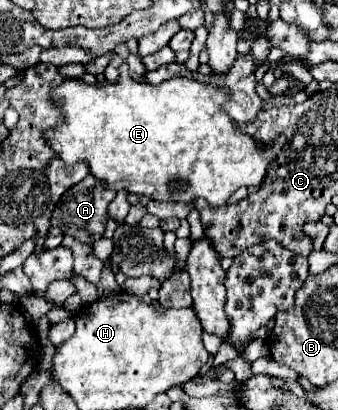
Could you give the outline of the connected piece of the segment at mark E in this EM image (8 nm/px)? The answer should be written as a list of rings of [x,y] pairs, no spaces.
[[[122,76],[116,84],[108,84],[108,82],[102,82],[102,84],[86,84],[82,80],[64,80],[60,86],[56,86],[50,94],[50,100],[54,106],[60,106],[62,114],[64,114],[64,120],[60,124],[56,124],[52,130],[44,132],[44,140],[50,142],[52,150],[66,162],[66,164],[76,164],[76,162],[84,162],[90,170],[90,174],[94,178],[98,178],[104,188],[114,188],[114,190],[126,190],[128,194],[138,194],[138,196],[148,196],[152,200],[160,200],[160,202],[192,202],[194,198],[204,198],[210,206],[222,206],[226,204],[226,200],[238,190],[238,188],[248,188],[248,186],[260,186],[264,176],[266,176],[266,170],[272,162],[272,158],[278,154],[280,150],[280,144],[284,142],[284,136],[280,136],[276,140],[274,146],[270,148],[262,148],[256,140],[248,138],[248,134],[242,134],[234,128],[234,122],[230,116],[226,116],[222,112],[222,104],[226,102],[228,94],[224,94],[224,90],[218,90],[218,88],[210,88],[206,84],[200,84],[192,78],[172,78],[168,82],[162,82],[158,86],[152,86],[152,84],[146,84],[146,82],[136,82],[132,80],[130,76]]]

